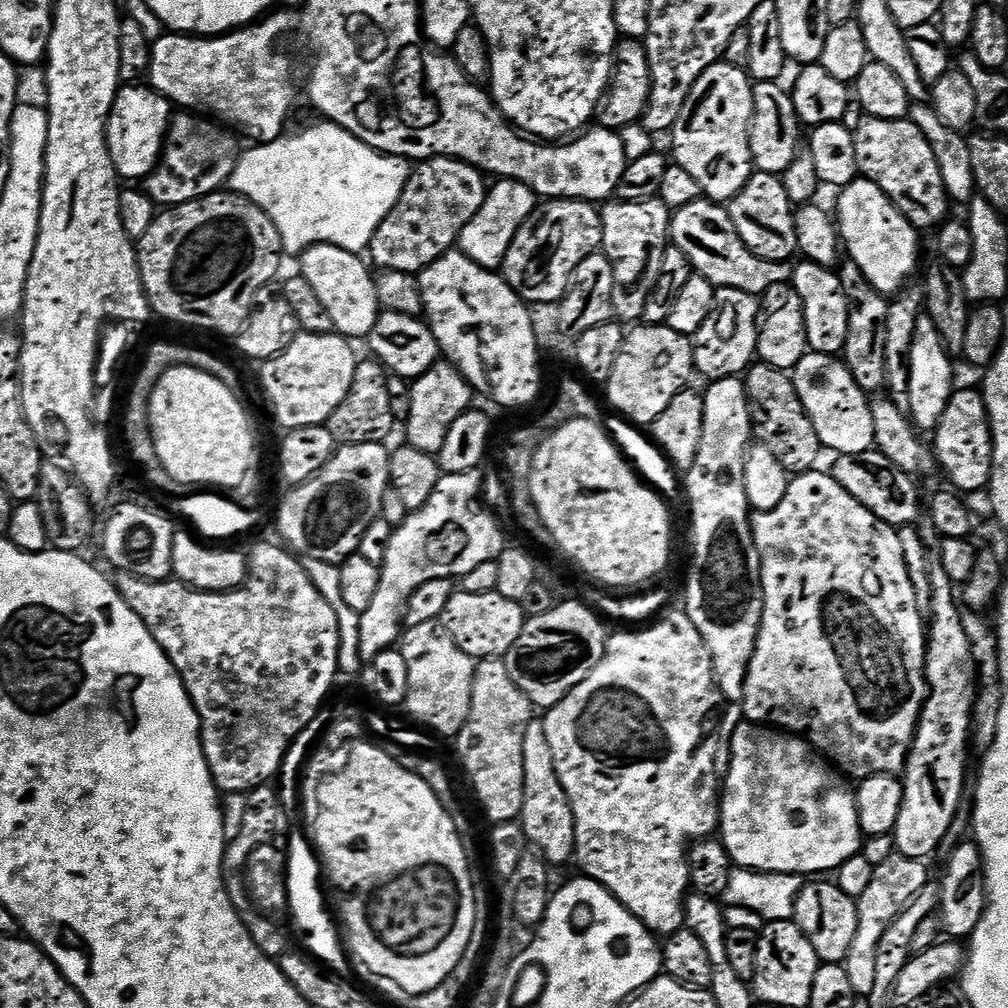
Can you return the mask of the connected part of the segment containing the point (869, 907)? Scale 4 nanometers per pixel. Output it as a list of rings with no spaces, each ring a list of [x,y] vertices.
[[[893,854],[873,867],[872,874],[868,878],[868,885],[860,891],[856,900],[856,928],[852,931],[852,941],[848,944],[848,954],[843,962],[844,970],[850,978],[850,986],[856,991],[857,997],[871,997],[874,990],[874,966],[876,965],[878,946],[882,942],[882,934],[896,920],[896,917],[915,901],[912,899],[927,886],[928,868],[926,865],[928,864],[923,859]]]

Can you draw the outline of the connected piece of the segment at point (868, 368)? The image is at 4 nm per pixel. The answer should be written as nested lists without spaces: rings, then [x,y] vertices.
[[[845,259],[839,265],[838,275],[850,308],[850,324],[846,326],[842,359],[860,389],[866,394],[876,394],[872,392],[878,391],[879,388],[883,389],[887,378],[885,339],[889,301],[881,296],[878,290],[874,290],[874,286],[868,284],[866,274],[858,270],[854,261]]]

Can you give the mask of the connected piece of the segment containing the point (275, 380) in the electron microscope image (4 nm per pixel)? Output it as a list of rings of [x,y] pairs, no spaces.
[[[301,331],[294,342],[282,350],[282,354],[259,365],[264,396],[268,399],[277,422],[281,424],[281,429],[327,425],[330,414],[342,406],[342,398],[350,394],[358,363],[358,355],[348,344],[351,343],[335,331]]]

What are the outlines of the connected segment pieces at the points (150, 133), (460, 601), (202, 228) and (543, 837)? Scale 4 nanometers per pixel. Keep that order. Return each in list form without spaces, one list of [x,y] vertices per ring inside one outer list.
[[[124,86],[116,94],[116,101],[108,115],[108,149],[116,167],[117,177],[128,182],[143,181],[160,158],[164,135],[174,115],[173,105],[151,86]]]
[[[458,590],[446,602],[442,623],[450,638],[458,642],[458,650],[462,650],[479,662],[503,658],[510,650],[510,646],[518,642],[518,634],[522,634],[525,619],[519,600],[502,598],[502,594],[496,591],[486,594],[466,594]]]
[[[231,190],[211,192],[202,198],[191,200],[185,204],[173,204],[165,207],[157,215],[156,221],[150,226],[150,230],[146,230],[146,234],[142,234],[142,238],[136,244],[136,261],[140,267],[140,285],[148,296],[151,311],[155,315],[157,312],[164,320],[173,320],[176,324],[189,324],[192,328],[205,328],[208,332],[221,332],[222,335],[229,336],[229,338],[239,336],[240,331],[244,329],[244,323],[247,322],[249,314],[257,303],[258,297],[256,295],[259,294],[260,287],[270,283],[280,268],[280,256],[282,257],[280,235],[274,226],[274,222],[270,222],[268,215],[258,206],[254,206],[254,202],[250,202],[245,196],[239,196],[237,192]]]
[[[533,718],[526,726],[522,742],[522,766],[524,767],[524,801],[518,823],[524,828],[524,839],[548,861],[549,865],[564,864],[573,859],[576,850],[574,838],[574,810],[562,782],[554,770],[554,754],[550,754],[550,742],[546,742],[543,719]]]

